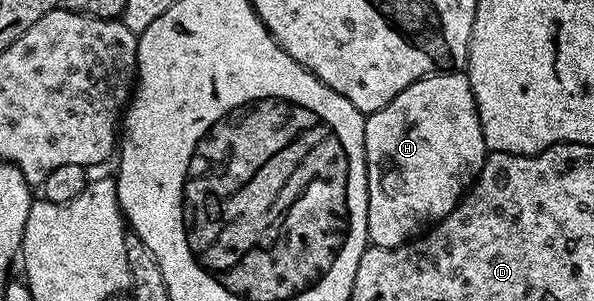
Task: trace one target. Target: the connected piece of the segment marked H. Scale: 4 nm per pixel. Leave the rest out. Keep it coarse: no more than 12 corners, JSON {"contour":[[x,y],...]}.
{"contour":[[463,71],[364,121],[368,239],[397,248],[476,182],[486,149]]}

